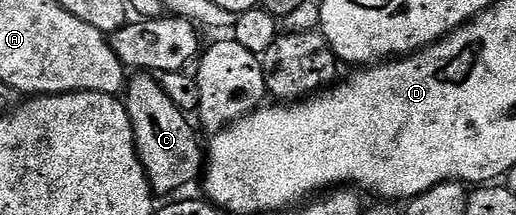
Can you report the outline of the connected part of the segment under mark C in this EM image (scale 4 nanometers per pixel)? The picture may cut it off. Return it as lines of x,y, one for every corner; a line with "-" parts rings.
146,71
131,76
124,90
124,104
151,190
158,195
172,195
184,183
198,181
204,169
203,146
198,146
198,137
186,118
189,116
167,95
161,80

